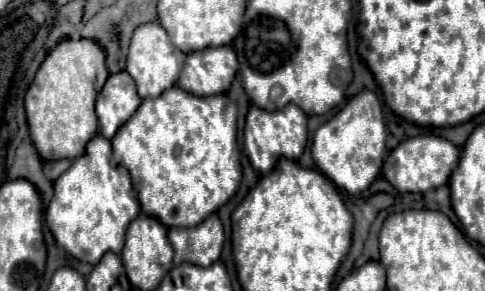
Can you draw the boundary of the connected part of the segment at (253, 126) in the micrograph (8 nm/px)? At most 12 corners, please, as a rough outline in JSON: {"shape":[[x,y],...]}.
{"shape":[[252,106],[244,152],[268,174],[280,158],[298,160],[306,146],[306,114]]}

